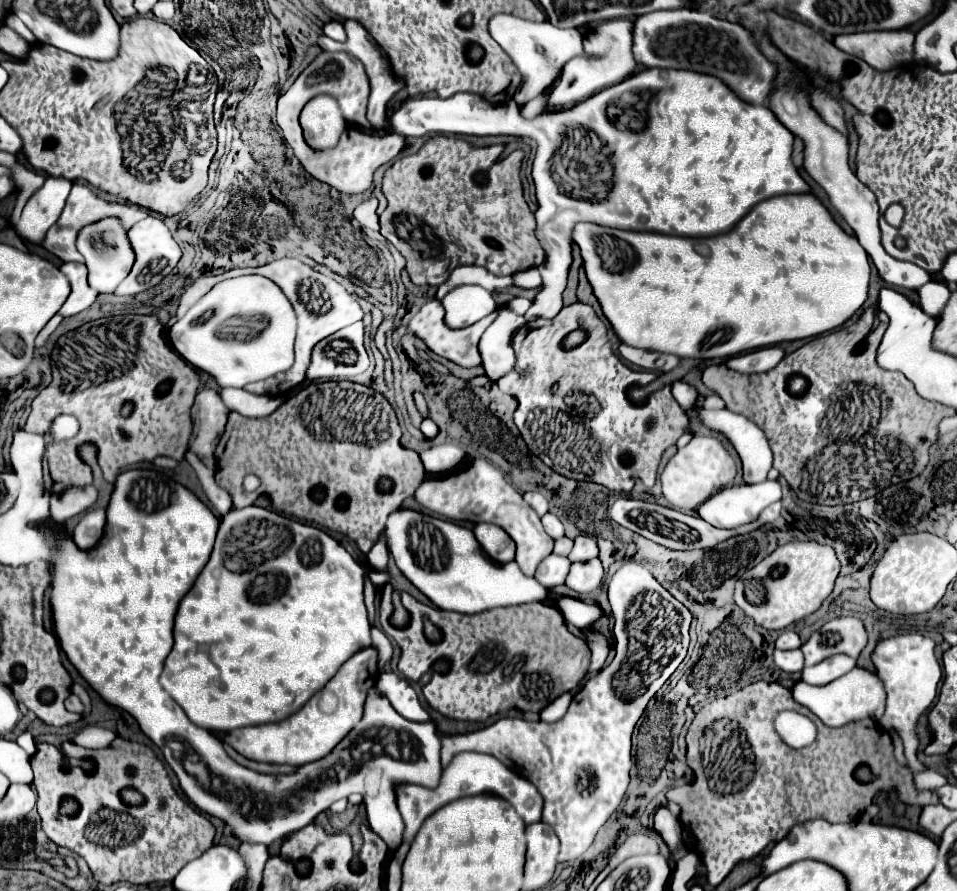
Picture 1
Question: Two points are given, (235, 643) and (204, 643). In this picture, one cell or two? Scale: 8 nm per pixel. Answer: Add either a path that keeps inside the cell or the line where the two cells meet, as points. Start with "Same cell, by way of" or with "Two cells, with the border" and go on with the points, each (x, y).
Same cell, by way of (219, 646)

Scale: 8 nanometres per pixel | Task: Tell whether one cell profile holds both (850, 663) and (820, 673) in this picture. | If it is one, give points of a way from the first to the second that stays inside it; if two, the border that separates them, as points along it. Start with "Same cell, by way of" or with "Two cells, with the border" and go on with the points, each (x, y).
Same cell, by way of (834, 668)

